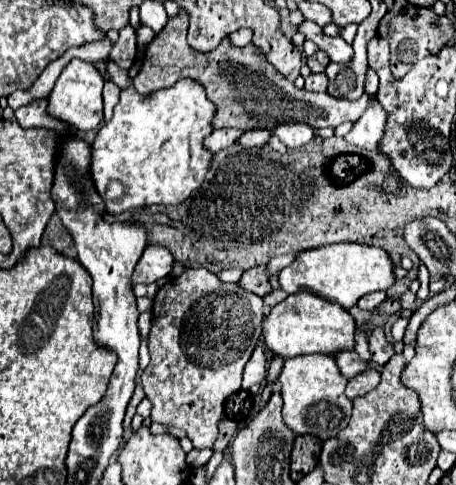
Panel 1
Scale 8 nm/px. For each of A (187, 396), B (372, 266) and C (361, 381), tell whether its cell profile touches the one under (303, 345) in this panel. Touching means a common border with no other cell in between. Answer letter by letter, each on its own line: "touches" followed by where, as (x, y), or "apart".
A: touches (262, 327)
B: touches (320, 297)
C: apart

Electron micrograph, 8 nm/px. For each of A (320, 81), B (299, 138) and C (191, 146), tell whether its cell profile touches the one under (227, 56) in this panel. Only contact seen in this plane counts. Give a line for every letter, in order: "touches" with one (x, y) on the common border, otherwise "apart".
A: touches (313, 91)
B: touches (295, 122)
C: touches (173, 84)

